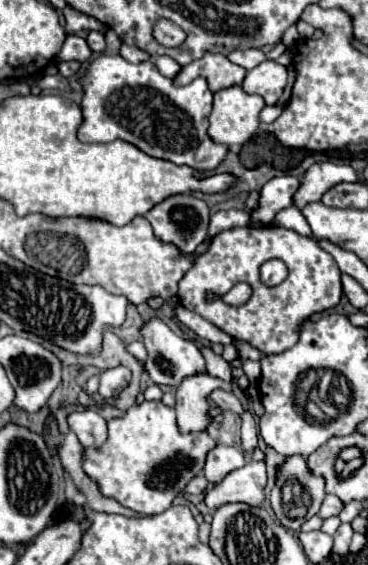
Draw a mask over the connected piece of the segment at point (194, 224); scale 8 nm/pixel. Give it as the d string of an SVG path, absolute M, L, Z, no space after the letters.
M190 193L166 197L146 213L146 219L152 223L154 235L158 239L164 239L166 243L176 243L180 251L196 251L196 247L208 237L208 219L210 219L208 205Z

